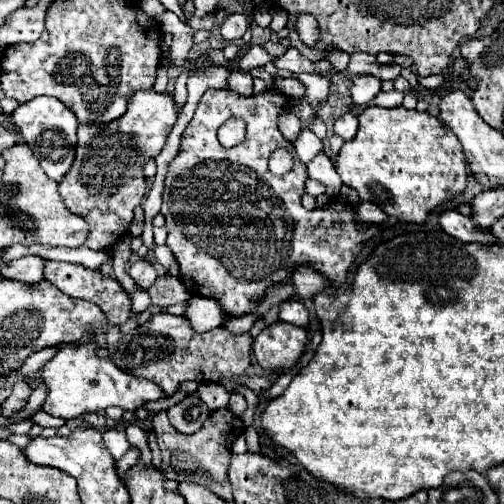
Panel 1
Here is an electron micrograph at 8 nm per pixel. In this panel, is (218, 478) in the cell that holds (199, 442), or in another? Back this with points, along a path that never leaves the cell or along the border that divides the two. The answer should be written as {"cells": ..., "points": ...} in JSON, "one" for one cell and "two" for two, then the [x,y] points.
{"cells":"one","points":[[206,460]]}

